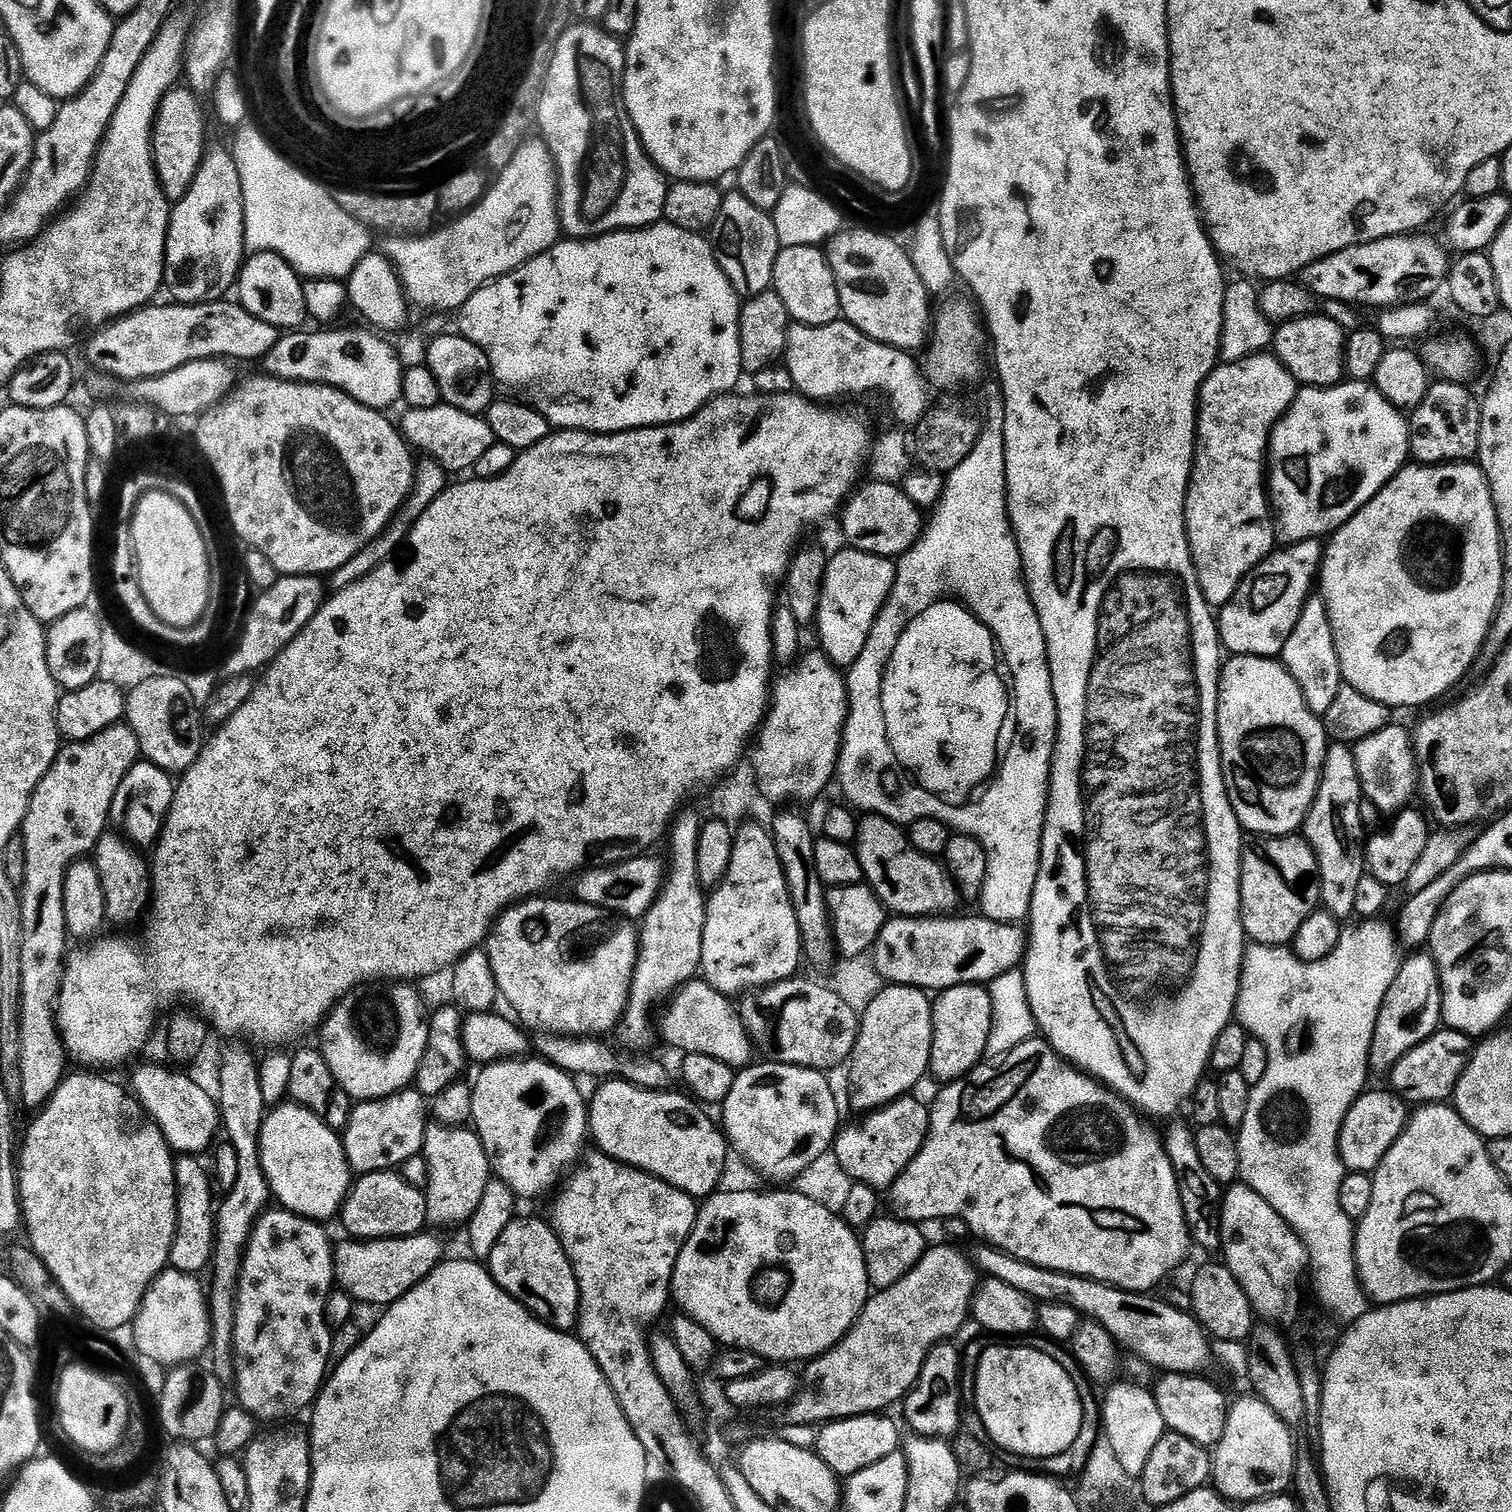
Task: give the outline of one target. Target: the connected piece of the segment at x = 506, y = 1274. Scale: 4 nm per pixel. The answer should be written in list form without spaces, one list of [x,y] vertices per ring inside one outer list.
[[[513,1218],[510,1226],[502,1230],[502,1238],[498,1238],[486,1267],[501,1290],[523,1304],[536,1319],[560,1332],[571,1333],[580,1319],[580,1291],[572,1263],[547,1219],[520,1219]]]

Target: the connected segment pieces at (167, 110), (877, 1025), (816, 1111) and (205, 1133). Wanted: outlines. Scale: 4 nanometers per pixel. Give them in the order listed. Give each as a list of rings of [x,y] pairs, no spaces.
[[[177,86],[168,91],[162,98],[160,109],[156,111],[156,124],[152,127],[152,161],[156,163],[156,173],[160,179],[160,185],[169,201],[177,202],[188,193],[192,184],[192,178],[199,169],[206,149],[204,142],[204,116],[200,113],[198,96],[188,86]]]
[[[888,984],[870,1002],[870,1006],[860,1016],[860,1033],[850,1057],[852,1069],[848,1080],[852,1083],[852,1104],[857,1113],[867,1114],[884,1108],[894,1101],[907,1097],[908,1092],[920,1079],[930,1072],[932,1062],[932,1005],[929,993],[923,988],[911,988],[908,984]]]
[[[767,1062],[768,1064],[753,1063],[751,1066],[745,1067],[743,1070],[737,1071],[736,1085],[730,1090],[730,1094],[723,1102],[722,1111],[724,1111],[724,1124],[722,1120],[722,1131],[731,1147],[740,1153],[748,1162],[763,1173],[770,1172],[774,1176],[788,1176],[795,1178],[800,1172],[804,1171],[815,1159],[820,1155],[824,1155],[830,1151],[835,1145],[836,1134],[842,1127],[842,1119],[840,1120],[840,1104],[836,1101],[836,1096],[832,1093],[832,1084],[827,1080],[823,1071],[815,1068],[803,1068],[802,1066],[794,1066],[793,1064],[777,1064],[775,1062]]]
[[[144,1064],[132,1076],[132,1088],[137,1100],[144,1105],[144,1111],[156,1121],[168,1145],[176,1154],[201,1154],[207,1150],[216,1132],[221,1131],[220,1110],[217,1101],[200,1084],[195,1084],[180,1072],[164,1068],[156,1076],[152,1064]]]

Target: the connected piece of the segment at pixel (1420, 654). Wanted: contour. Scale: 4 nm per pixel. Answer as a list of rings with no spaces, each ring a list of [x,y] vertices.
[[[1409,463],[1397,472],[1396,477],[1366,507],[1355,512],[1347,522],[1331,533],[1328,542],[1329,544],[1324,548],[1324,559],[1318,573],[1318,590],[1324,598],[1324,605],[1328,608],[1334,646],[1338,650],[1344,683],[1374,698],[1374,702],[1387,704],[1393,710],[1416,708],[1419,704],[1428,704],[1431,700],[1446,695],[1471,670],[1480,648],[1482,652],[1487,645],[1488,634],[1496,622],[1496,613],[1504,595],[1504,542],[1500,533],[1500,518],[1496,513],[1488,479],[1484,477],[1479,463]]]

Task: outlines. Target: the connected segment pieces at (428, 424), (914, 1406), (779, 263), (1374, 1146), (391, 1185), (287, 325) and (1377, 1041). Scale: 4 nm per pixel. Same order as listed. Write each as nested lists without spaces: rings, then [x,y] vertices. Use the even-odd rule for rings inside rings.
[[[443,402],[433,408],[408,408],[405,413],[398,420],[404,439],[413,449],[421,448],[428,455],[425,457],[431,458],[449,473],[475,469],[478,458],[482,458],[482,454],[486,454],[494,442],[488,421],[483,415],[475,416]]]
[[[941,1342],[928,1353],[926,1362],[916,1379],[916,1385],[904,1397],[902,1409],[904,1416],[913,1433],[919,1436],[934,1436],[937,1438],[952,1438],[956,1431],[961,1431],[960,1408],[960,1357],[959,1347],[955,1348],[952,1342]]]
[[[810,245],[781,247],[774,262],[772,288],[778,294],[778,298],[786,302],[786,310],[795,323],[826,326],[841,319],[840,290],[836,275],[828,265],[828,257],[819,248]]]
[[[1391,1090],[1365,1091],[1354,1102],[1340,1127],[1340,1161],[1349,1172],[1375,1173],[1386,1154],[1398,1142],[1410,1119],[1409,1105]]]
[[[396,1170],[369,1172],[353,1183],[342,1209],[344,1228],[348,1231],[345,1233],[349,1237],[358,1240],[397,1240],[399,1236],[414,1236],[425,1231],[428,1224],[428,1197],[421,1189],[419,1192],[410,1181],[403,1180],[400,1174]]]
[[[257,251],[257,256],[249,255],[243,262],[238,279],[238,302],[254,318],[270,322],[270,326],[281,330],[300,330],[310,320],[303,286],[298,273],[276,252]]]
[[[1427,951],[1420,952],[1403,961],[1400,972],[1394,978],[1382,1004],[1376,1023],[1372,1050],[1368,1055],[1368,1066],[1373,1073],[1391,1073],[1392,1067],[1410,1050],[1426,1042],[1442,1024],[1442,993],[1440,971],[1436,960]]]

